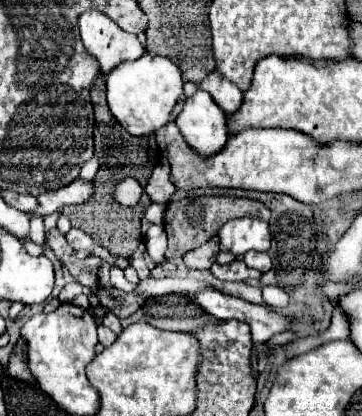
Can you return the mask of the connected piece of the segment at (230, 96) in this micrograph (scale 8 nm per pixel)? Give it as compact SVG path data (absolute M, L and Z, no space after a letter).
M217 70L211 72L205 82L201 82L201 90L209 92L213 96L213 100L227 112L233 114L235 110L239 110L241 102L243 102L243 92L229 82L225 76L221 76Z

